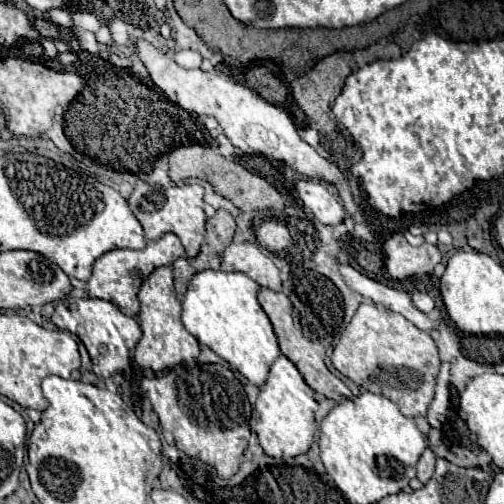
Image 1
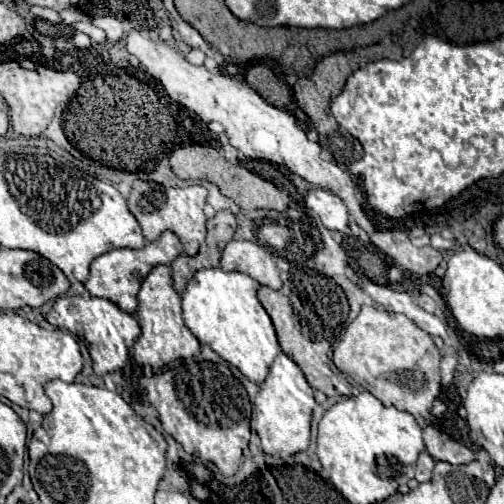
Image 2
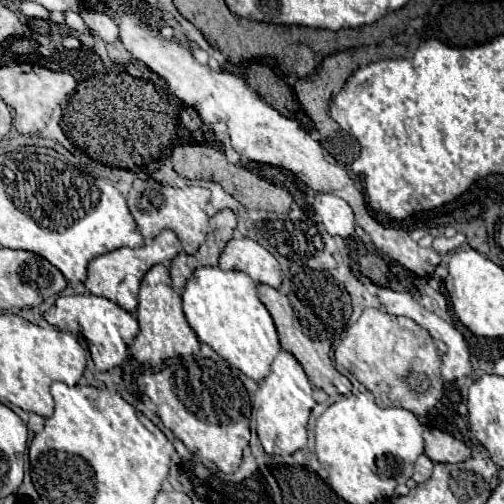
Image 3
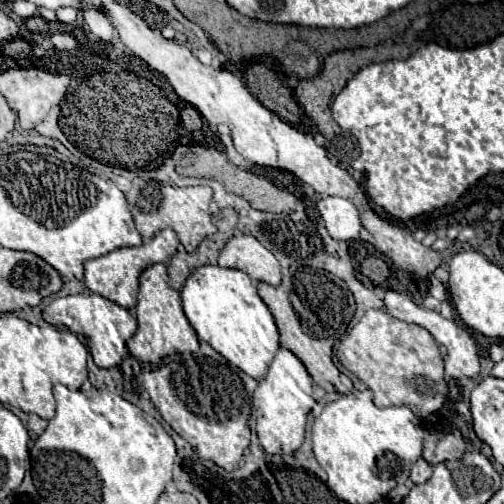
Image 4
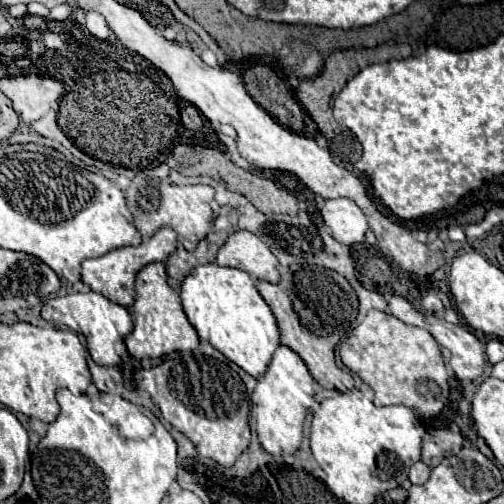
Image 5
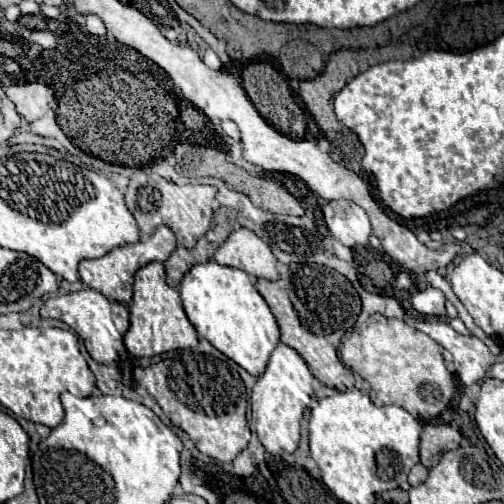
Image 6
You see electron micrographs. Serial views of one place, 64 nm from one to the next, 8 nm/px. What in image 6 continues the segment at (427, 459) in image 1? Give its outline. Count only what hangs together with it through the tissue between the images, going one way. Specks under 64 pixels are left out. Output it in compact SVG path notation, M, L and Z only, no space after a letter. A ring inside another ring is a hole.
M416 464L416 466L410 470L410 474L408 474L408 482L410 482L410 486L418 486L418 484L422 484L426 478L428 478L428 468L424 468L422 464Z

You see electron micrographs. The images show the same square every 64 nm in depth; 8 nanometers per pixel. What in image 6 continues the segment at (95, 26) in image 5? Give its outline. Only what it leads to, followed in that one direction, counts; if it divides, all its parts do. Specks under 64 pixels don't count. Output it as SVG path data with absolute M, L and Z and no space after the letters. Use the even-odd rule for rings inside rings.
M88 14L86 16L86 28L94 36L106 36L106 26L104 26L104 22L96 14Z

